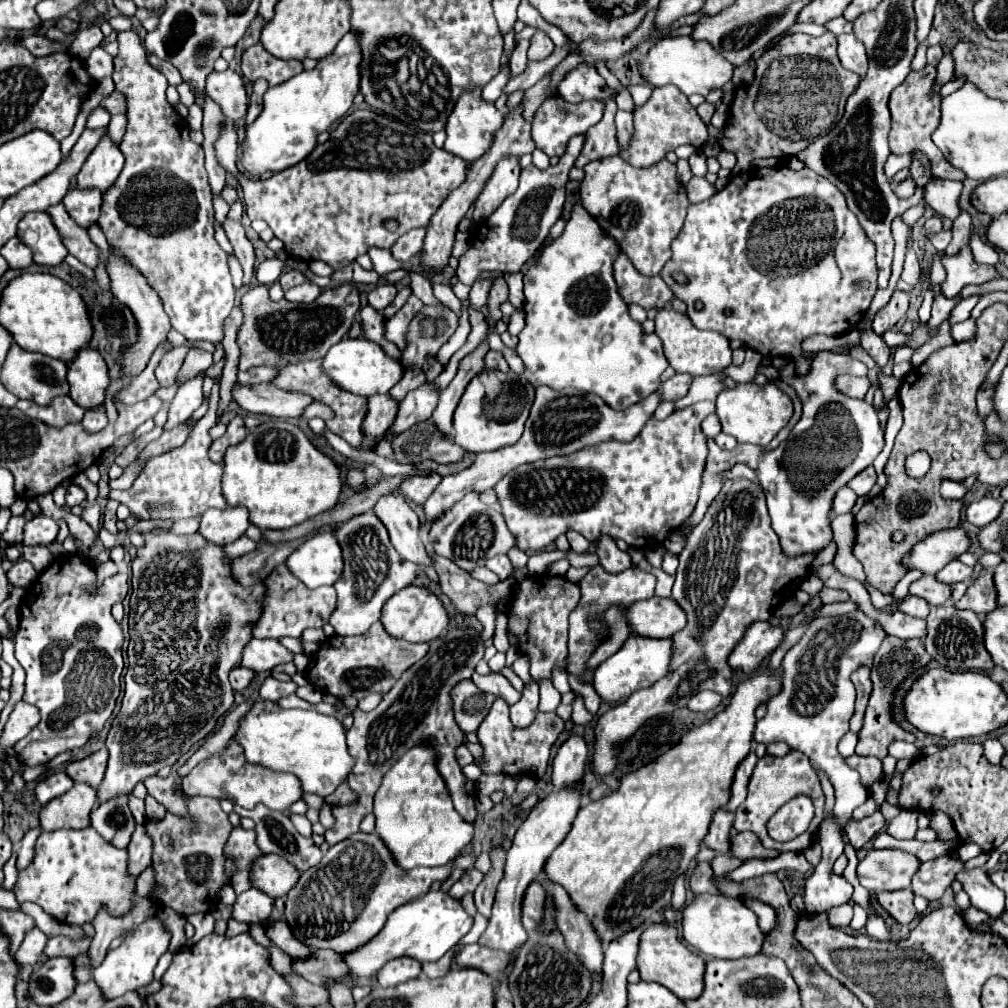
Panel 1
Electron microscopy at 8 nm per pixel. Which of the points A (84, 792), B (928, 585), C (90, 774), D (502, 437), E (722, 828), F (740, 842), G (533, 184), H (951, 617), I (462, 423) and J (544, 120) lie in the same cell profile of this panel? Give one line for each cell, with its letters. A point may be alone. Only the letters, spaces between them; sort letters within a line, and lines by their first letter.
A
B
C
D I
E
F
G
H
J

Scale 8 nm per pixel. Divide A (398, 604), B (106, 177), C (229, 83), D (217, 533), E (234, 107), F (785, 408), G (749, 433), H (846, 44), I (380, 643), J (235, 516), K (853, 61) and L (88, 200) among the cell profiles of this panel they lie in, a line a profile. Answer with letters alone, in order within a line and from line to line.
A
B
C E
D J
F G
H K
I
L

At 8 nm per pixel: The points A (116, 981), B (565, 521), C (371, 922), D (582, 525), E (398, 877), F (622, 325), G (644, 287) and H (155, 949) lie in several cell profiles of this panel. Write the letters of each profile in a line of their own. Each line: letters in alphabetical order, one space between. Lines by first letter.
A H
B D
C E
F
G

